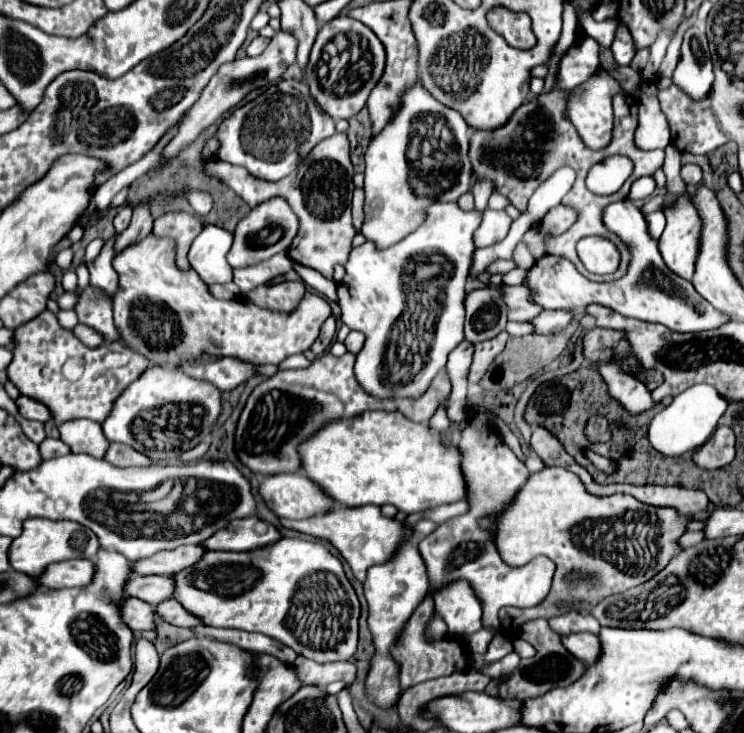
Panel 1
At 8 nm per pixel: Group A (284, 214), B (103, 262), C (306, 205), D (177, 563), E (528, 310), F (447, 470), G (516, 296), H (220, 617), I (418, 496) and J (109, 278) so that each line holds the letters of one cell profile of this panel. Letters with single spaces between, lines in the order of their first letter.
A
B J
C
D
E G
F I
H

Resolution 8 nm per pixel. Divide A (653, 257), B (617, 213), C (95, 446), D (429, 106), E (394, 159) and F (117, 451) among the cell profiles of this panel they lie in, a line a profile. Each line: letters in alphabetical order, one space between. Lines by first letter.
A B
C
D E
F

